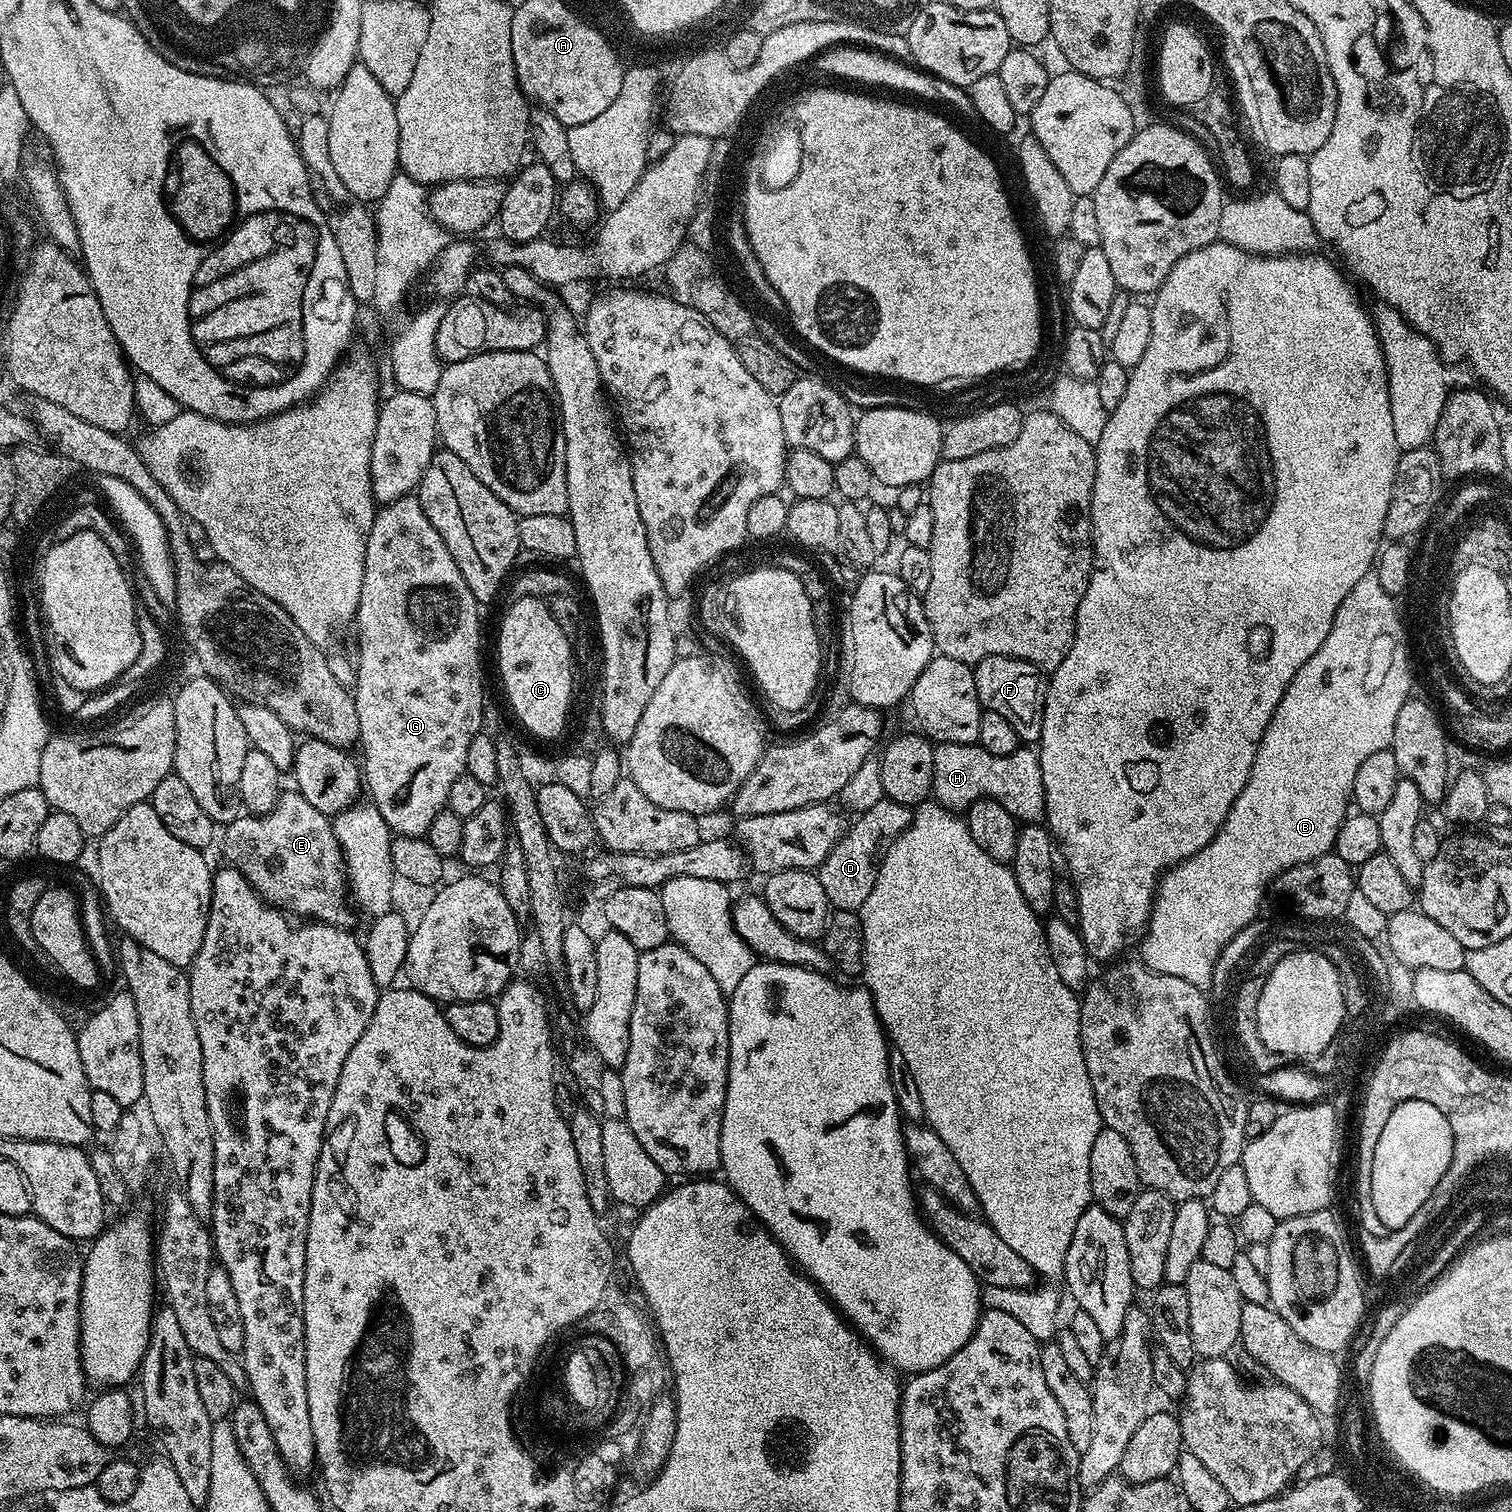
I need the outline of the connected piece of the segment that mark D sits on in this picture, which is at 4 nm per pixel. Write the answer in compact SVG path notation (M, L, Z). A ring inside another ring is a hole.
M885 798L874 802L870 810L859 813L855 817L857 820L847 825L844 835L818 867L822 890L826 890L826 898L833 909L859 913L864 907L870 890L874 890L878 857L907 830L912 813L909 805Z

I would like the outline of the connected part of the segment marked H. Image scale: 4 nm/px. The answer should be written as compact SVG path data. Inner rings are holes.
M936 744L934 747L934 778L932 779L932 796L944 808L953 810L966 810L974 802L979 800L993 800L1006 810L1018 822L1040 822L1044 815L1044 783L1042 782L1042 766L1040 757L1031 747L1022 746L1014 750L1014 754L999 756L982 750L979 744Z

